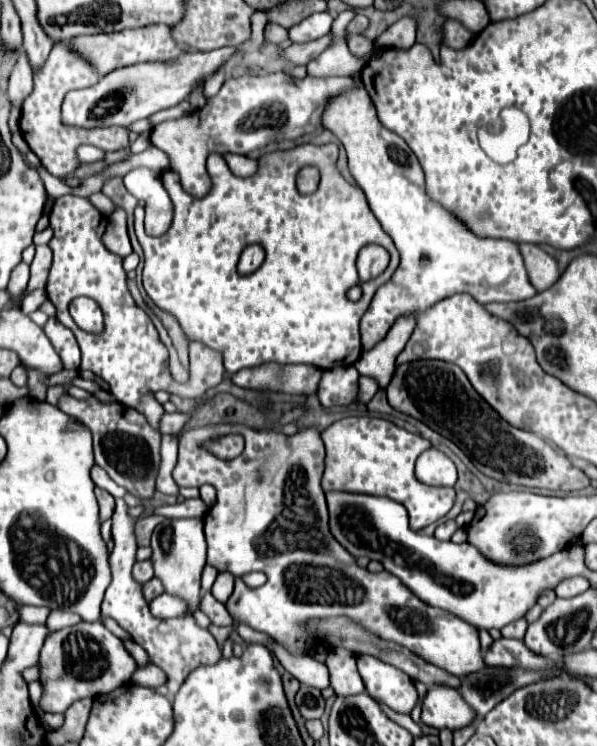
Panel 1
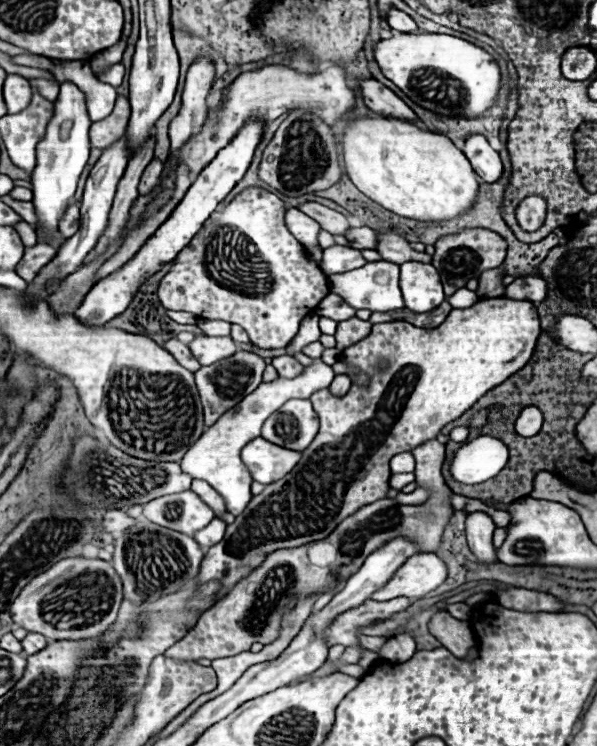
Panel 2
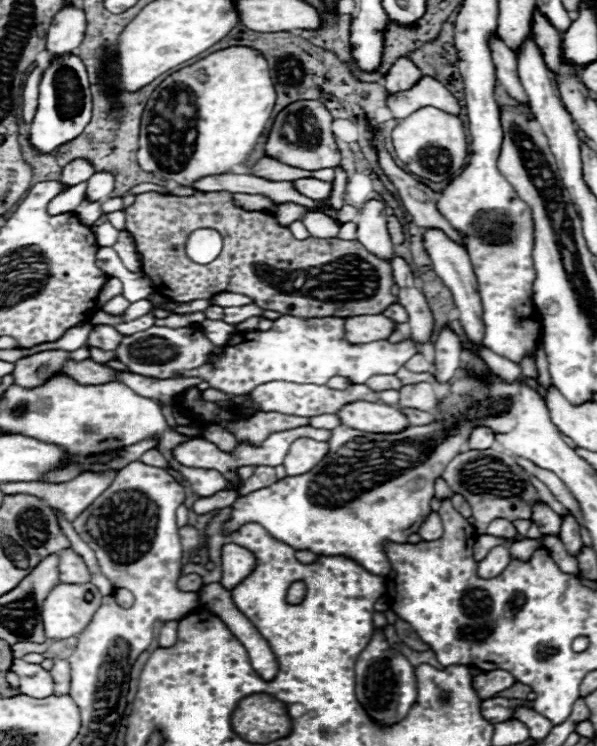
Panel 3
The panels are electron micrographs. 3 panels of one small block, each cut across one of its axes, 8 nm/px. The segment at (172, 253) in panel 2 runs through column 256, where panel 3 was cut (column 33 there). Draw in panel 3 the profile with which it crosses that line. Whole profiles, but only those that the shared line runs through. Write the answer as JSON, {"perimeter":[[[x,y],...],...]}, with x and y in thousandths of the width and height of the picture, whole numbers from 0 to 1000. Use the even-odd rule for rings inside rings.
{"perimeter":[[[124,72],[84,80],[80,91],[70,99],[64,147],[50,166],[54,196],[67,204],[87,204],[101,193],[111,193],[114,188],[134,182],[141,169],[151,164],[151,155],[154,155],[154,129],[141,83]]]}

